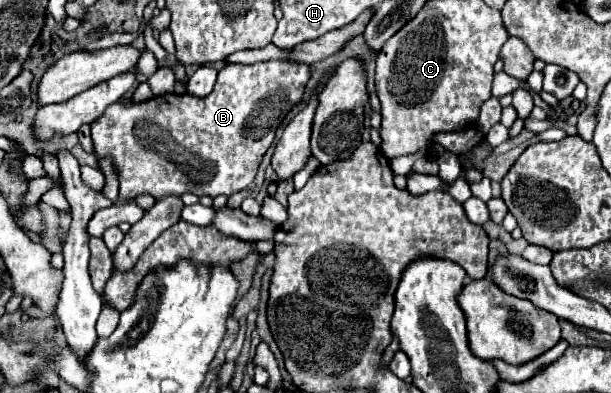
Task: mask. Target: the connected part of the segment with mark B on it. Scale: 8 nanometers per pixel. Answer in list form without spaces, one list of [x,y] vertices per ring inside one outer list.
[[[260,62],[260,64],[252,64],[252,66],[246,66],[246,64],[226,64],[220,72],[218,72],[218,80],[216,80],[216,86],[214,90],[204,96],[204,98],[198,98],[198,96],[192,96],[192,94],[164,94],[164,96],[156,96],[148,102],[142,102],[142,104],[136,104],[136,102],[128,102],[128,104],[122,104],[122,102],[114,102],[112,106],[108,106],[108,110],[104,110],[104,114],[94,120],[90,124],[90,132],[92,132],[92,140],[94,140],[94,154],[96,158],[106,158],[106,156],[112,156],[116,160],[116,166],[120,170],[120,192],[118,192],[118,202],[128,202],[128,200],[134,200],[138,194],[152,194],[154,198],[162,198],[166,194],[184,194],[184,192],[192,192],[196,196],[218,196],[218,194],[234,194],[234,192],[240,192],[244,188],[248,188],[256,176],[256,170],[262,162],[262,156],[266,154],[266,150],[272,146],[274,142],[274,136],[276,136],[276,130],[278,126],[282,124],[282,120],[286,118],[286,114],[298,104],[302,102],[304,98],[304,88],[310,80],[310,66],[304,64],[304,62]]]

